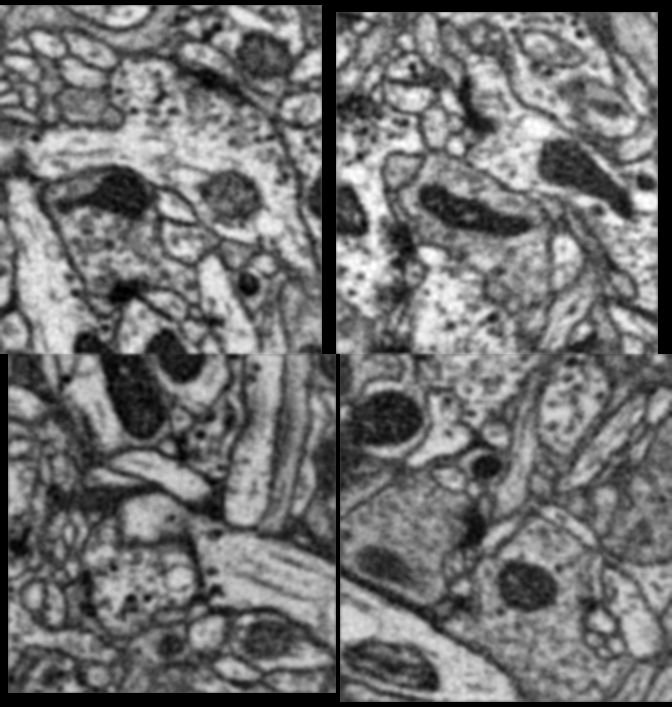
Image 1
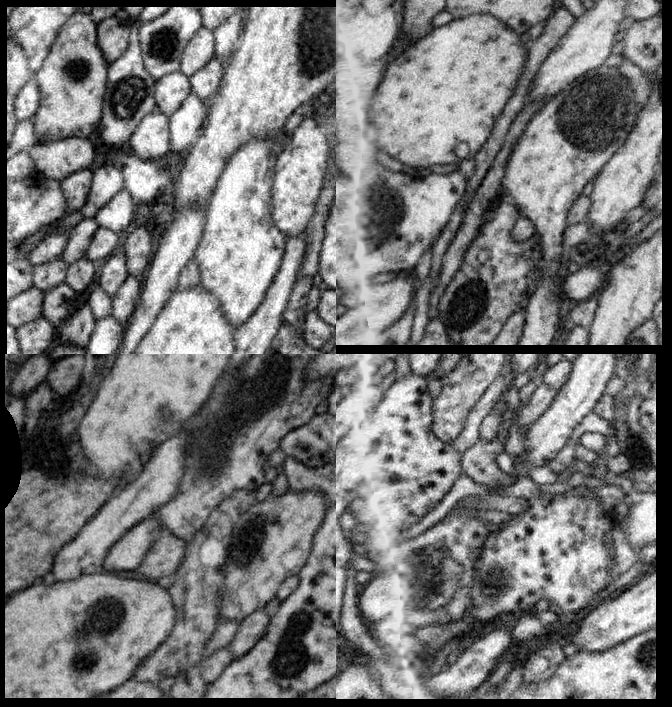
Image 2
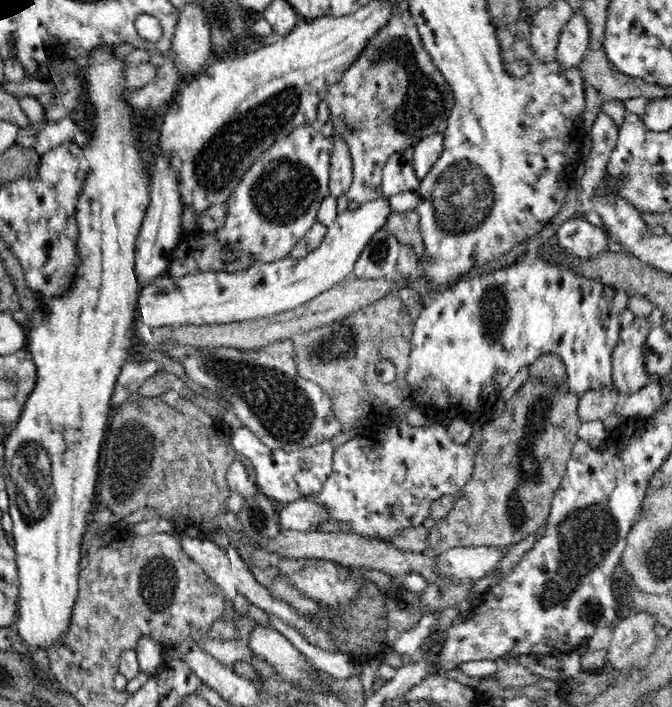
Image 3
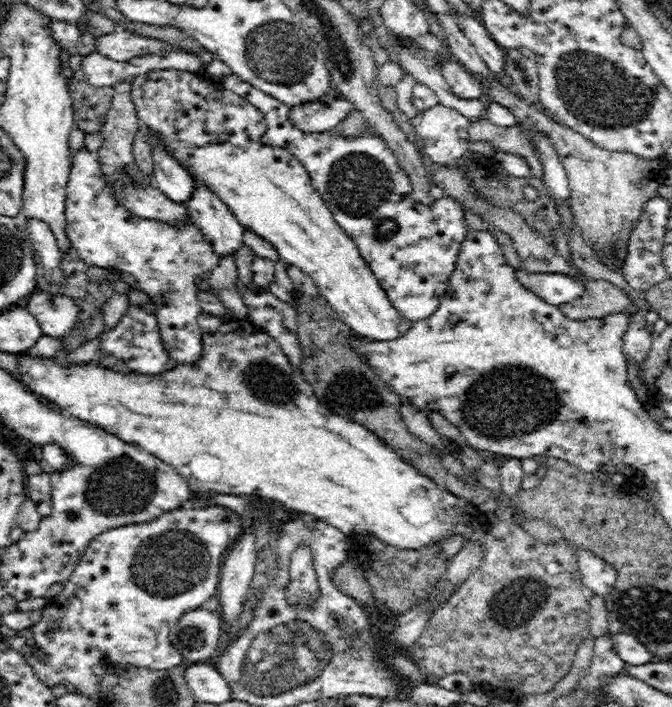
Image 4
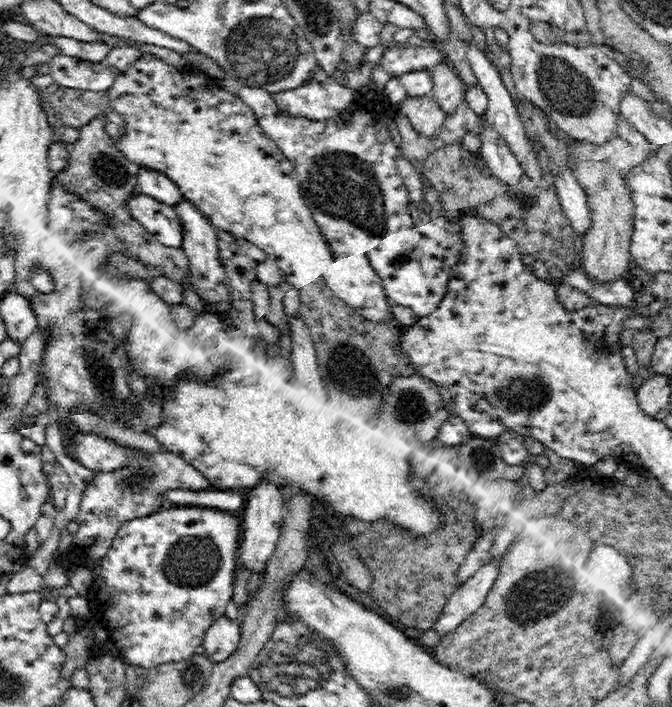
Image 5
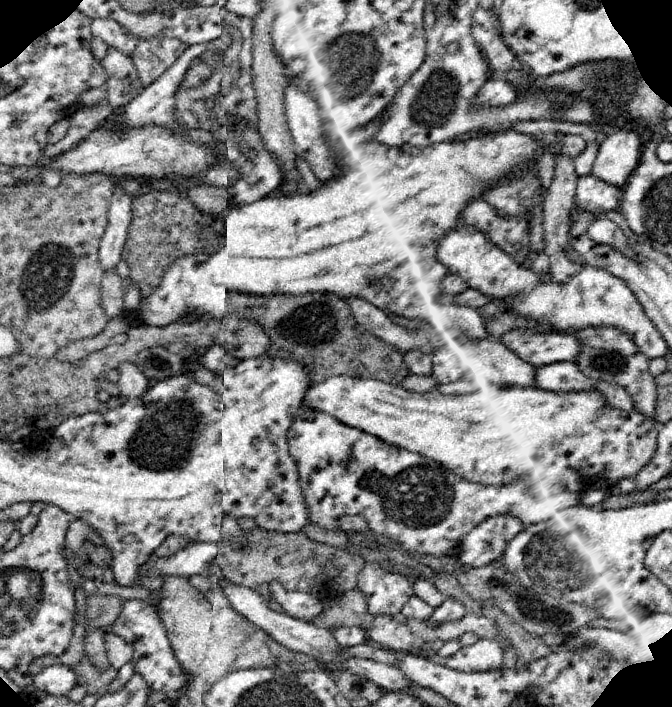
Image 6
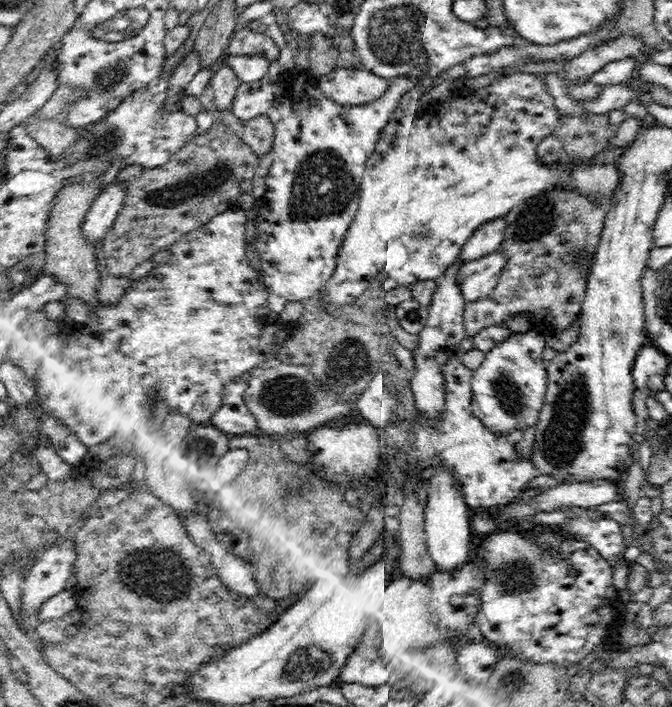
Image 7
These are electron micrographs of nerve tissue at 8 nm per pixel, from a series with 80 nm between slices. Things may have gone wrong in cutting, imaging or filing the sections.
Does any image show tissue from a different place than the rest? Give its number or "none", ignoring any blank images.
2

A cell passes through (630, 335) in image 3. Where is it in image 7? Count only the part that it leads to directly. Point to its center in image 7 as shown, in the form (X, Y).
(248, 69)

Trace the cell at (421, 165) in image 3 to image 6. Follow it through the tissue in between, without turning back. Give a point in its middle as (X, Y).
(563, 377)

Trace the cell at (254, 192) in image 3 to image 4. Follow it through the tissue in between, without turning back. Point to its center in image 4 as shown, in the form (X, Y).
(169, 261)

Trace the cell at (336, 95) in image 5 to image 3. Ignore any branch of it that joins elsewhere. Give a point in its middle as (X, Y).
(575, 235)

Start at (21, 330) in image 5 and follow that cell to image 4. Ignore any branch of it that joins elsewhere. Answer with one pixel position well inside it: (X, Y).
(57, 315)

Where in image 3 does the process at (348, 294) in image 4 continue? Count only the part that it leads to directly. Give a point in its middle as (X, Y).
(511, 147)

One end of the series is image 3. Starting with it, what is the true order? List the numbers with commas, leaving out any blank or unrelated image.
3, 1, 7, 5, 6, 4

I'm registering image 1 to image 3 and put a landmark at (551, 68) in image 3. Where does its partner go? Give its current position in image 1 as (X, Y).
(121, 83)

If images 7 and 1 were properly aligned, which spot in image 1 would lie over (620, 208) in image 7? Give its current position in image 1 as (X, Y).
(37, 179)

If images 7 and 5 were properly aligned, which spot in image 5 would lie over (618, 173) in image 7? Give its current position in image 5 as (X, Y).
(40, 139)

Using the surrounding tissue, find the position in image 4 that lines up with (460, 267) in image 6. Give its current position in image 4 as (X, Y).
(194, 335)

